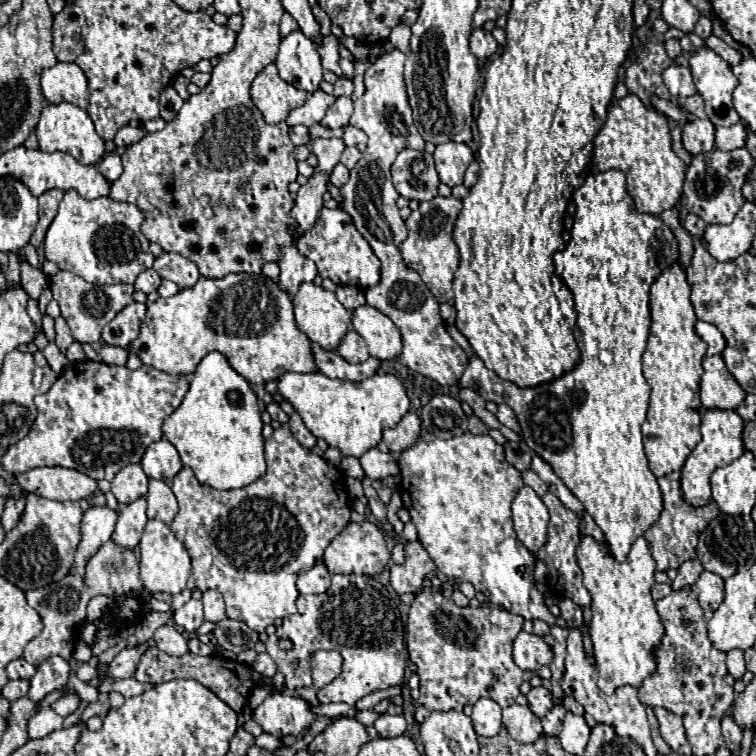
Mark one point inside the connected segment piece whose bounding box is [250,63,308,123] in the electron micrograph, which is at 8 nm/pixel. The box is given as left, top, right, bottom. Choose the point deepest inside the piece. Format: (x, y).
(273, 96)

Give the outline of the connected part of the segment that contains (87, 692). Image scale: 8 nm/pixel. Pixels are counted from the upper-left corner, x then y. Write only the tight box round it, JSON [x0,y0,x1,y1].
[67,673,97,703]

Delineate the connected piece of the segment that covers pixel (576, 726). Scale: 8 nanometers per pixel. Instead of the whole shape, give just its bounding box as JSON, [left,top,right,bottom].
[558,711,590,755]

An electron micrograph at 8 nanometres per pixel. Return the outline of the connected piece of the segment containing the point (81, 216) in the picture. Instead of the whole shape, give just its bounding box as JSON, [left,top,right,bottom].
[44,189,154,285]

